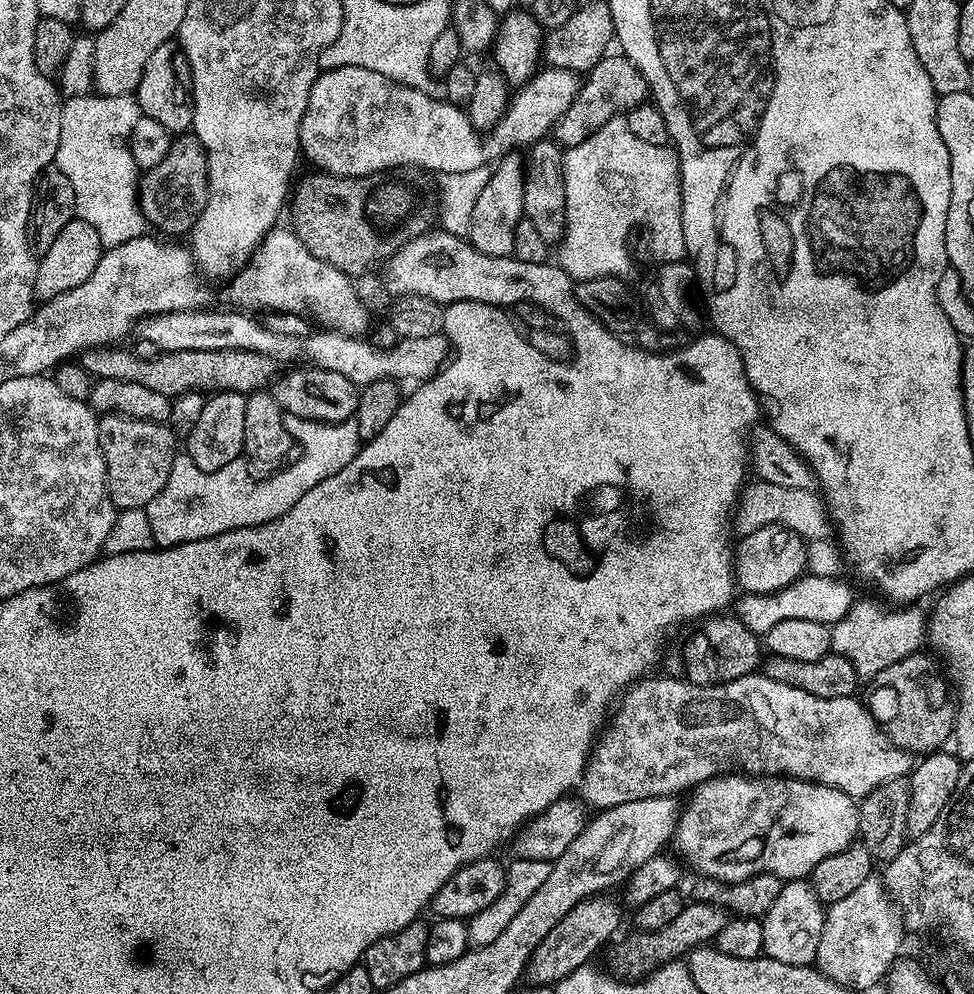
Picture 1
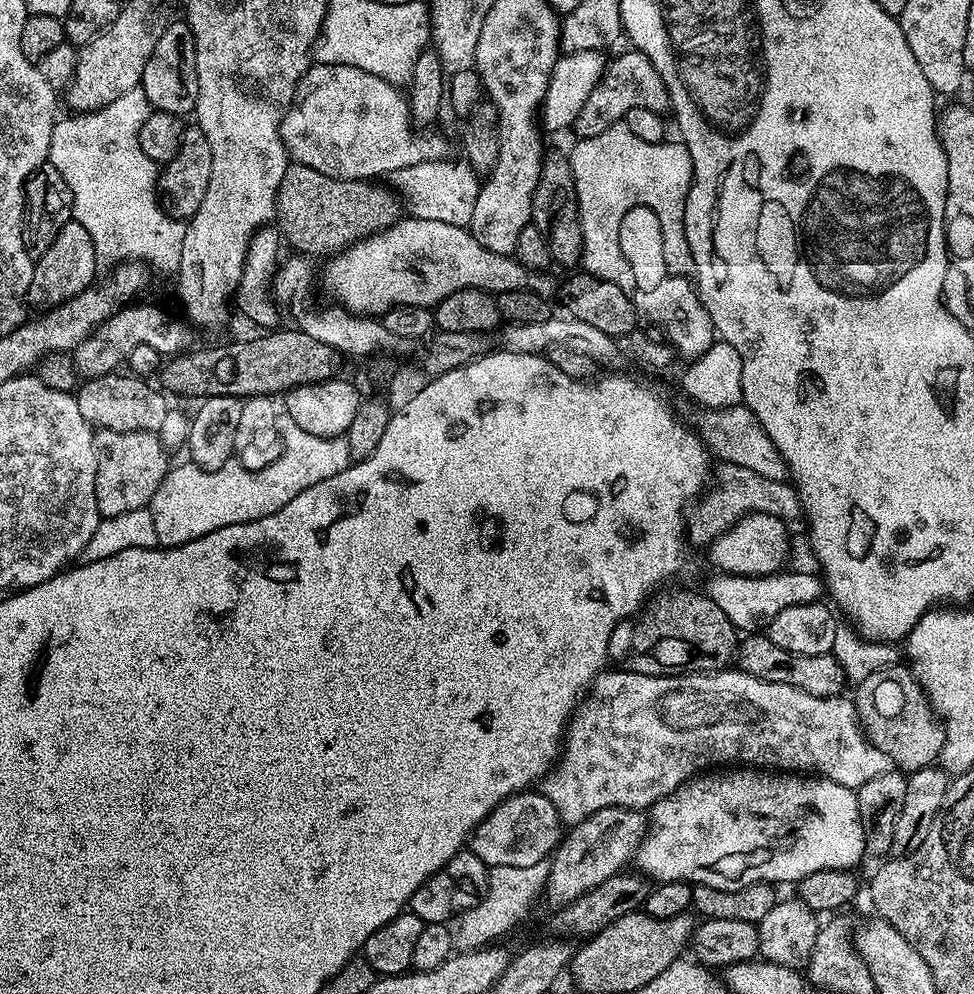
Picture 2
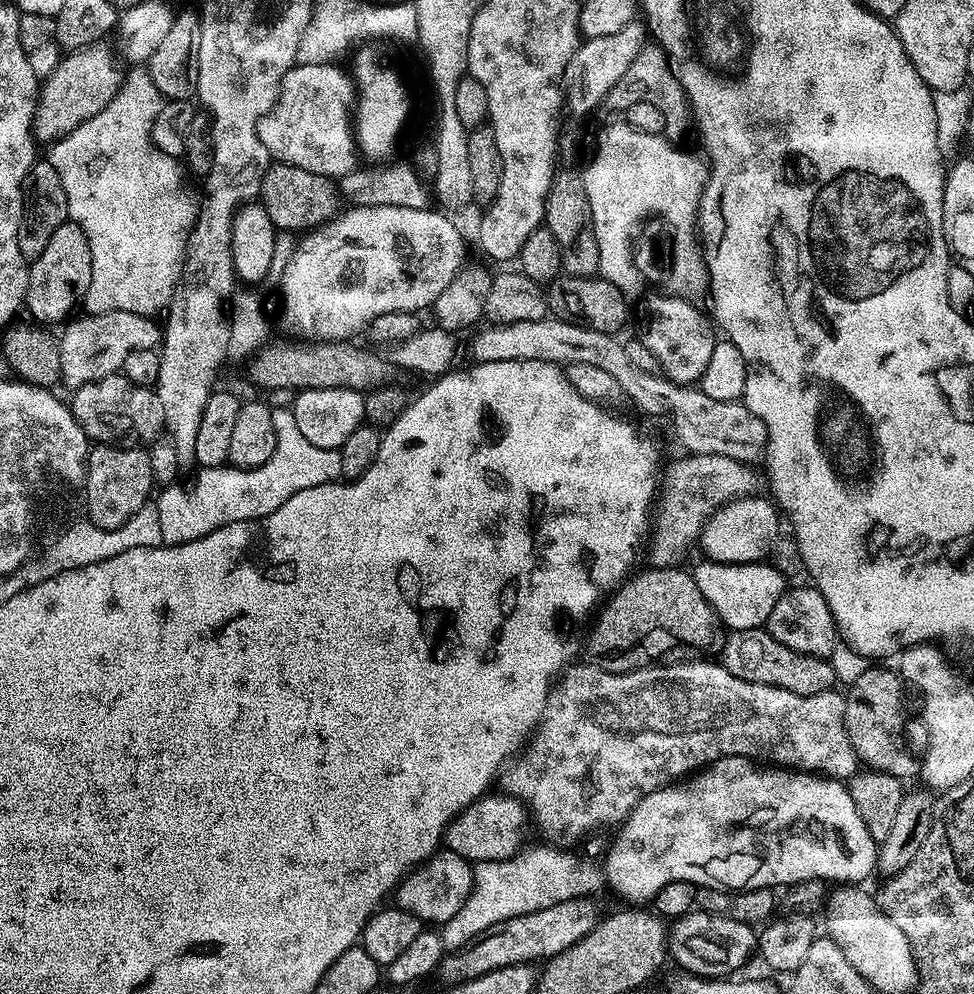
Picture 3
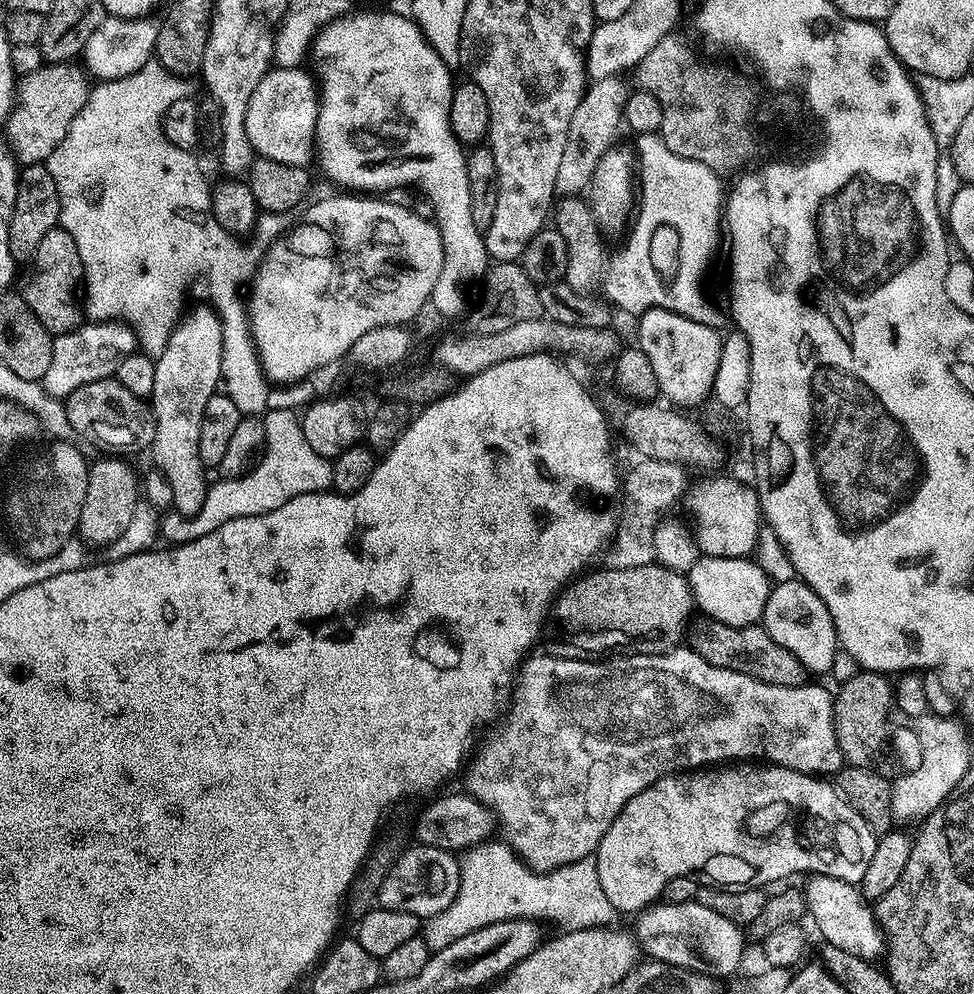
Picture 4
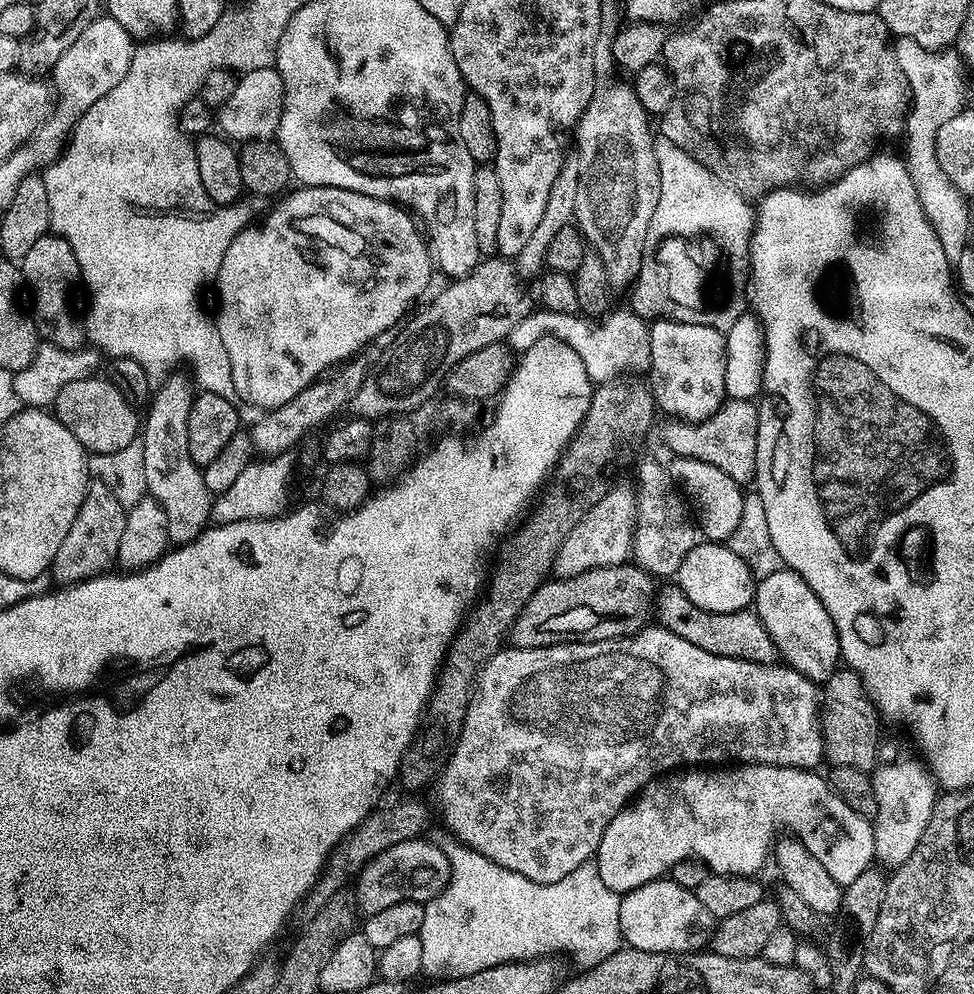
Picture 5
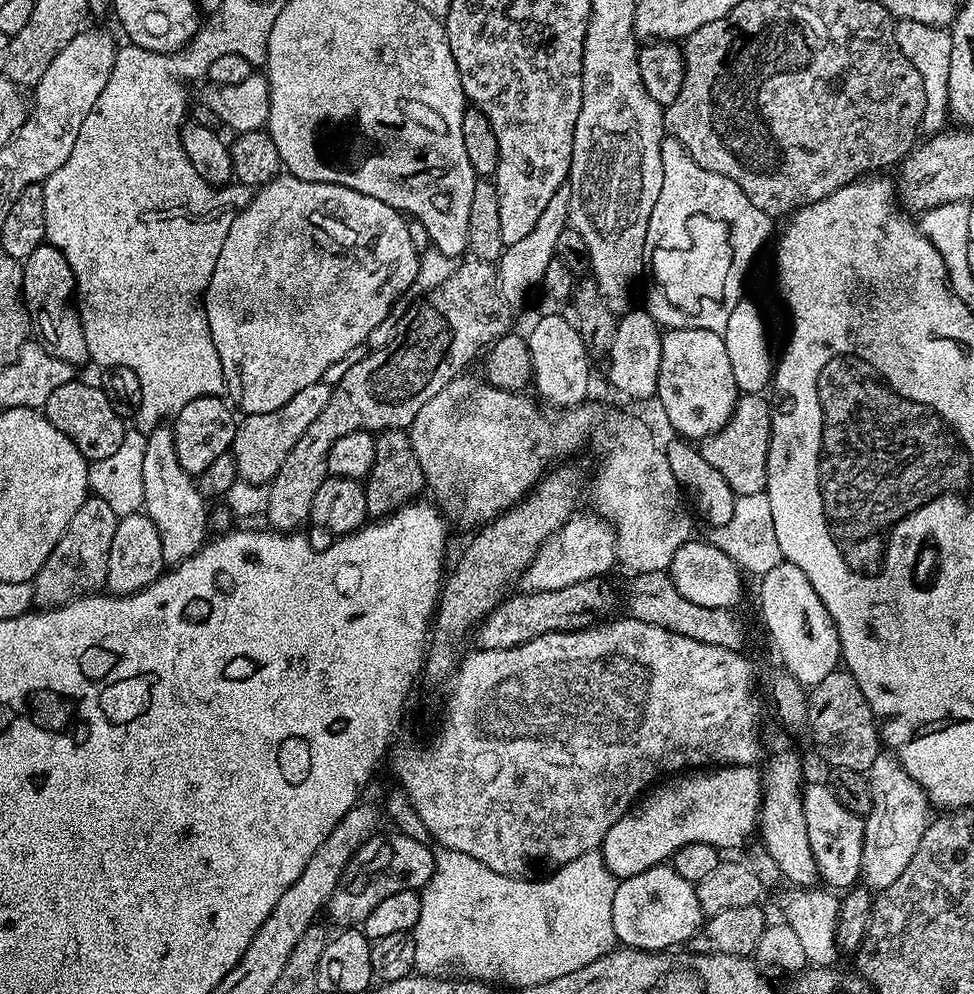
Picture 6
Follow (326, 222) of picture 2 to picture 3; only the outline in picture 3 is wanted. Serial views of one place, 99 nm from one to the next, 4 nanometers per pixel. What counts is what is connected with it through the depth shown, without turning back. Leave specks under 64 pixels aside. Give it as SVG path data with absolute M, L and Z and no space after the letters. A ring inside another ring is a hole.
M273 163L266 170L260 187L259 203L263 204L266 214L277 229L300 228L311 230L331 219L337 213L337 185L329 177L310 174L310 170L302 170L298 166Z

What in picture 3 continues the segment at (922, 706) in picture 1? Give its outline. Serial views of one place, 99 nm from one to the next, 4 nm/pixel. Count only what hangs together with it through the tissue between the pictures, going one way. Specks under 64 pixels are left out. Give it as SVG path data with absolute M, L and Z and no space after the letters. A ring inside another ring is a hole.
M869 666L857 681L849 685L844 696L844 725L850 738L850 746L854 746L856 759L865 769L874 772L885 772L891 776L907 777L909 772L913 778L919 777L921 761L912 760L908 764L908 752L904 749L904 688L901 677L891 667L875 668Z

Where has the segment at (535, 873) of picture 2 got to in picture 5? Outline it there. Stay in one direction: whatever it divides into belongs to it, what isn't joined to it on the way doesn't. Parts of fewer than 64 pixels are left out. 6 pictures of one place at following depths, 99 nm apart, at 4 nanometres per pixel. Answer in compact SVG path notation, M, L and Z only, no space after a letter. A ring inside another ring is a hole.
M447 830L434 832L430 836L431 843L438 845L442 854L446 854L450 878L442 894L424 905L424 917L418 935L422 942L422 966L425 973L436 976L439 972L448 972L444 974L469 976L478 970L486 970L499 964L538 960L551 957L551 952L568 951L574 952L584 966L591 966L601 964L606 958L610 958L610 954L620 951L622 896L621 893L610 890L606 882L602 882L602 874L598 874L595 862L578 866L578 870L566 874L566 878L561 878L559 882L539 884L530 882L530 878L522 878L522 874L514 874L514 870L498 866L498 862L466 846Z

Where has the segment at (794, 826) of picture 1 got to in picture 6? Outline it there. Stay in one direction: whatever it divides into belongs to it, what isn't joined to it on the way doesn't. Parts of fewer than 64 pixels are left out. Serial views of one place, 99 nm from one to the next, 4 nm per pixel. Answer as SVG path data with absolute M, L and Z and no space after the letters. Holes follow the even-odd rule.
M750 764L718 766L679 773L667 780L670 781L655 785L639 803L629 808L626 814L622 814L622 818L618 818L614 826L610 826L602 851L606 866L613 876L623 878L642 874L642 870L650 870L654 865L671 859L682 846L706 844L721 850L727 850L727 848L740 850L753 839L760 819L762 772L759 767ZM827 783L810 784L803 789L802 795L806 816L806 834L810 834L810 850L816 859L816 871L819 879L825 880L823 883L829 889L847 890L861 879L864 821L850 810L846 810L846 806L838 802L838 798L834 798L832 789Z

